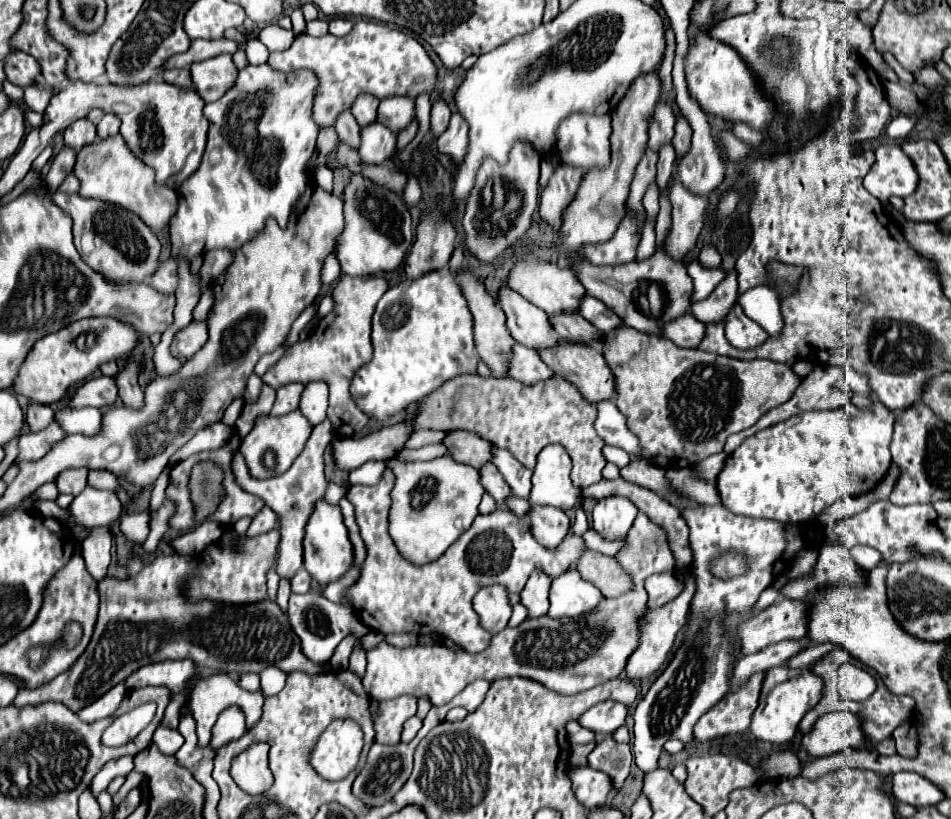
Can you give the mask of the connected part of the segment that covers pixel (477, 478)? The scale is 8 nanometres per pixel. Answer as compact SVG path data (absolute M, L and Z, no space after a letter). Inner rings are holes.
M449 454L427 462L391 460L387 466L393 468L397 476L391 492L393 506L389 514L389 534L399 552L407 560L413 560L413 564L437 560L437 556L441 556L441 552L445 552L445 548L449 548L477 516L477 506L485 492L479 470L455 462Z

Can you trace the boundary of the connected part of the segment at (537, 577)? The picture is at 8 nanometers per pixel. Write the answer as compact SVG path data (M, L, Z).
M535 570L523 592L521 592L521 604L527 606L529 618L537 618L547 614L549 610L549 588L551 588L551 576L547 576L543 570Z

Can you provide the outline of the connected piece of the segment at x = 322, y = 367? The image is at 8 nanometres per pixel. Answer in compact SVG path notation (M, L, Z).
M343 276L335 288L335 308L331 314L321 318L315 328L311 330L309 338L303 342L297 342L291 346L285 356L281 356L265 374L263 384L277 388L279 384L289 382L313 382L321 380L329 386L329 408L327 418L333 424L333 432L337 436L353 436L363 430L363 426L369 422L369 416L365 416L353 400L349 400L349 384L353 378L353 372L369 362L373 348L371 348L371 316L375 312L375 306L379 298L387 292L387 280L385 278L351 278Z

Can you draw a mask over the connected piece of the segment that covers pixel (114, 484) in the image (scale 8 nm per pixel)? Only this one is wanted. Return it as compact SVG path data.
M89 470L89 486L99 488L99 490L119 490L119 478L113 476L111 472L101 472L101 470Z

